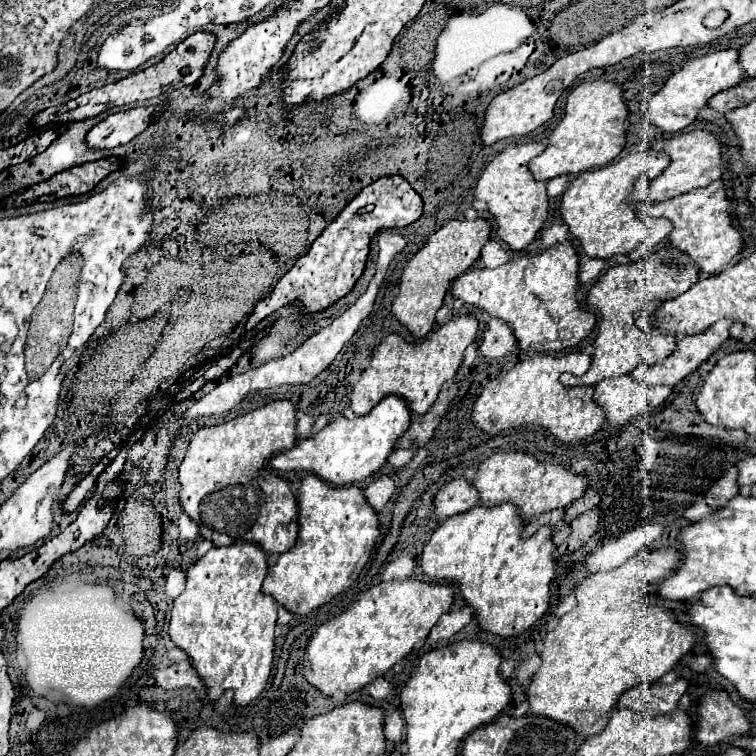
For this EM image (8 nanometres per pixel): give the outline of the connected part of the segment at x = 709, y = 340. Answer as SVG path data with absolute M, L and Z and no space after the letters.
M719 320L697 336L679 338L677 348L671 356L667 356L663 362L653 364L653 366L641 364L631 372L631 376L637 382L645 382L645 384L675 386L687 374L697 370L697 366L705 362L721 346L721 342L729 338L731 324L733 320Z

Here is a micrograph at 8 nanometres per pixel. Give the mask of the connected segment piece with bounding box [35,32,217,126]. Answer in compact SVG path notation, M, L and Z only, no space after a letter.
M195 32L189 38L185 38L181 44L177 44L177 48L173 52L169 52L159 64L149 66L149 68L145 68L137 74L131 74L131 76L127 76L119 82L113 82L113 84L107 84L103 88L95 88L87 94L81 94L79 98L67 102L65 106L45 110L39 116L35 116L35 126L47 126L47 124L61 124L61 122L75 122L75 120L93 118L93 116L109 110L109 108L143 102L143 100L161 96L165 92L173 92L181 86L189 86L189 84L197 82L203 76L203 68L207 66L209 56L215 48L215 40L217 40L217 36L211 34L211 32Z

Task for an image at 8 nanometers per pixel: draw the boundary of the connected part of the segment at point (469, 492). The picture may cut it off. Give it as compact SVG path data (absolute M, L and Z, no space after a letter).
M457 478L457 480L451 480L449 484L445 484L437 492L433 504L435 504L437 522L441 524L445 518L463 514L469 508L477 506L479 496L477 496L477 490L467 482L467 478Z

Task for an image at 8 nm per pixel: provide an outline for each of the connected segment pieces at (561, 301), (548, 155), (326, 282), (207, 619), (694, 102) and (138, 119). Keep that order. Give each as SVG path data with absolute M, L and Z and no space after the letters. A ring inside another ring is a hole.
M567 240L565 244L557 244L557 246L543 250L539 256L533 256L533 258L521 256L521 258L507 262L493 270L491 268L467 270L465 274L461 274L455 280L455 298L463 300L469 306L483 310L491 318L505 320L511 326L517 346L523 352L561 352L571 346L577 346L583 338L587 338L591 334L591 330L595 326L595 314L591 310L581 308L579 302L575 300L577 284L579 284L577 254L575 254L571 240Z
M583 82L567 96L565 116L551 132L547 148L529 162L529 172L535 180L547 182L561 174L579 174L613 162L625 146L623 124L627 116L627 104L621 98L621 88L615 86L615 82Z
M385 176L373 182L371 186L363 188L343 210L341 214L323 230L323 234L313 242L309 252L301 256L295 266L275 284L273 292L263 298L255 310L251 312L245 332L253 330L263 318L271 316L281 306L295 304L299 306L299 314L319 314L325 308L333 306L339 298L343 298L353 284L359 280L365 268L365 260L369 254L371 238L383 228L395 226L409 226L413 224L423 212L421 196L401 178L401 176ZM373 206L371 212L361 212L361 208Z
M237 542L227 548L211 548L203 558L199 558L187 570L185 592L173 602L169 636L173 644L179 646L191 658L191 666L197 670L197 676L201 678L207 692L205 698L211 704L215 704L221 698L223 690L233 690L235 692L233 706L245 708L263 692L267 684L275 648L273 630L277 620L277 602L271 596L261 594L261 582L265 574L267 574L267 556L257 544Z
M721 50L707 54L703 58L689 60L677 74L673 74L665 82L665 86L657 94L653 94L647 102L643 102L641 112L645 122L669 134L677 134L685 130L697 118L697 112L707 104L707 100L713 94L739 84L739 80L743 78L743 70L737 56L739 56L737 50Z
M161 102L155 106L137 106L111 114L103 122L93 126L93 130L89 130L87 144L91 148L115 148L127 144L141 132L145 132L151 124L155 124L165 110L167 104Z

